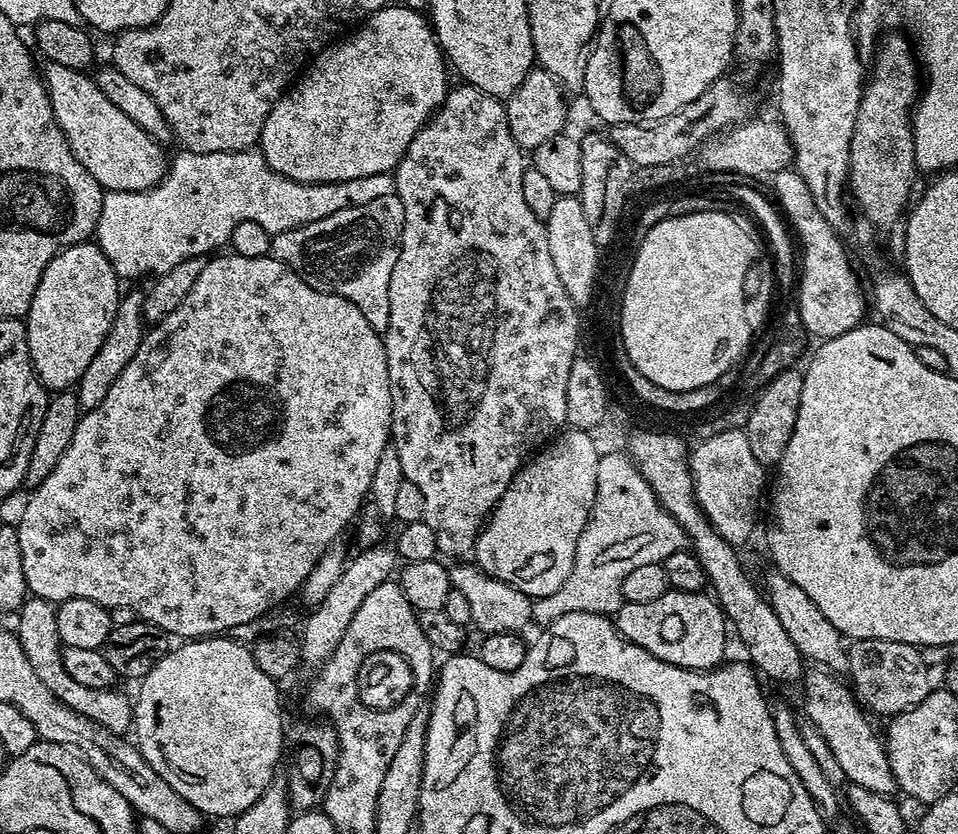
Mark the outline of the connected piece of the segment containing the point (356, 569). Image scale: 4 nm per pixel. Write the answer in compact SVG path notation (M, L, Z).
M381 542L372 548L357 551L355 553L357 556L353 560L351 557L345 563L342 574L338 578L338 582L334 582L330 594L326 594L326 598L322 598L322 602L309 611L312 613L306 616L302 624L304 640L299 641L300 658L305 665L319 666L328 659L334 646L338 646L338 642L342 640L342 634L346 634L346 626L350 626L350 618L354 618L358 606L362 606L366 594L370 594L370 590L374 590L374 586L382 586L382 582L389 580L397 571L398 557L395 547L388 545L387 548L386 545L387 543Z

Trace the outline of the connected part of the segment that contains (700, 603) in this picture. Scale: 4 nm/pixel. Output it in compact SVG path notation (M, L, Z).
M674 588L662 594L662 598L654 598L650 602L625 602L616 612L614 623L625 638L634 642L634 646L642 646L642 650L654 654L654 658L670 662L679 668L693 668L696 672L717 667L725 659L724 651L728 648L728 636L730 640L730 625L724 611L716 603L715 595L704 590L683 592Z

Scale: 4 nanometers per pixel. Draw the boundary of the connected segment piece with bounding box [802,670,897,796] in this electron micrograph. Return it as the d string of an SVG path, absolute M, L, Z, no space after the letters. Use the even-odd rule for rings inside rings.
M809 671L802 680L807 723L813 724L822 734L822 738L826 738L830 750L834 750L834 758L838 758L838 766L842 766L842 774L846 774L848 784L866 786L866 790L874 790L874 794L892 796L897 787L894 774L890 770L888 749L885 741L876 737L876 732L868 721L869 713L847 683L839 684L835 675L816 671L818 672Z

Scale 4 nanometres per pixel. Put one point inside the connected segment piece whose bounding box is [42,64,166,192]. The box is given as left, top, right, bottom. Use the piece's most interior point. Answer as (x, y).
(118, 154)

